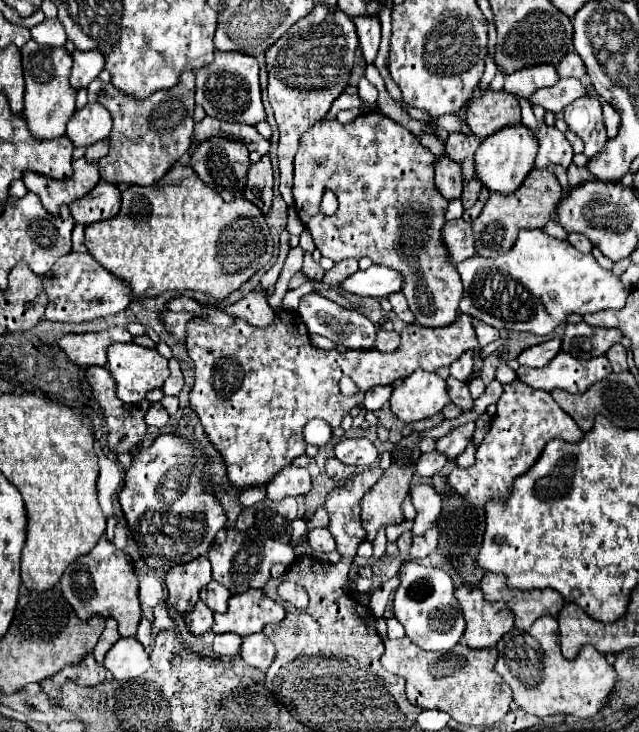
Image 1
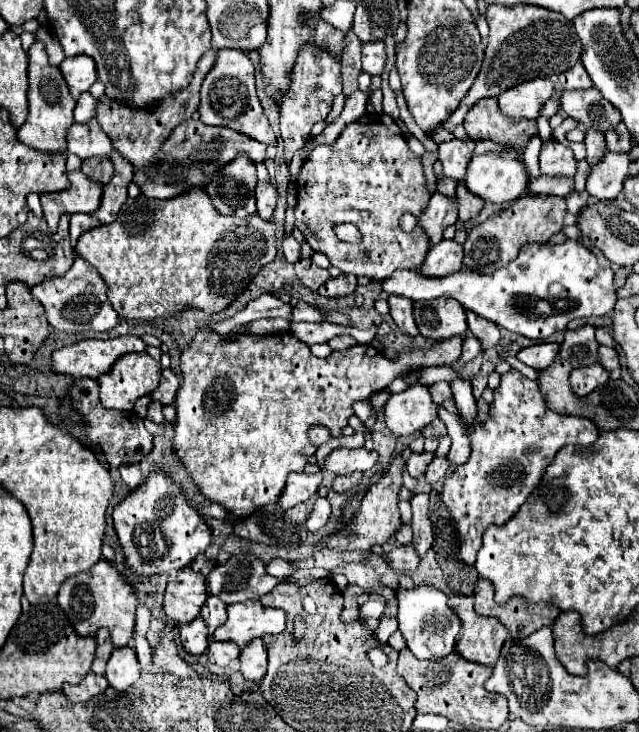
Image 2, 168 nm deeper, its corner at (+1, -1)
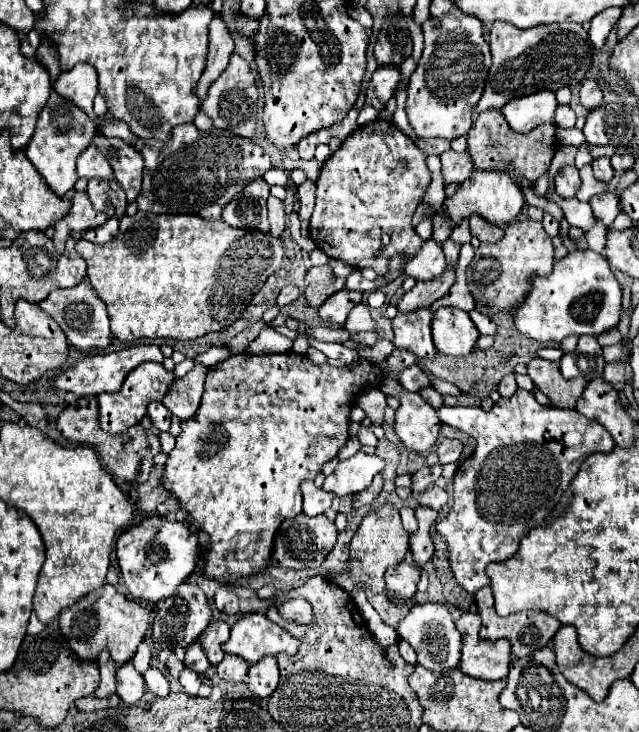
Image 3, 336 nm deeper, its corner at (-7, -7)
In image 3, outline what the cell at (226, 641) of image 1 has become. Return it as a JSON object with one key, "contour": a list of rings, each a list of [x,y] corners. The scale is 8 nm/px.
{"contour":[[[224,656],[224,660],[216,666],[218,668],[218,676],[222,680],[230,680],[230,682],[244,682],[250,664],[246,664],[246,660],[238,658],[238,656]]]}

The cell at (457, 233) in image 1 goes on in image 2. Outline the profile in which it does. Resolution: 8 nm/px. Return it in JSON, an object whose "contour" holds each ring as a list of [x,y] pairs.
{"contour":[[[442,240],[438,246],[434,246],[434,250],[428,252],[426,260],[420,268],[416,268],[416,272],[426,278],[444,278],[462,268],[462,258],[464,252],[460,244],[454,240]]]}

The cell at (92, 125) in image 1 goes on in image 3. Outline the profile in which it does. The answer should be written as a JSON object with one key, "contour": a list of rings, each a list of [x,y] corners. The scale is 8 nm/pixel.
{"contour":[[[90,144],[86,148],[86,152],[82,152],[82,156],[78,156],[78,176],[82,178],[112,178],[112,168],[108,164],[108,160],[102,156],[102,152],[98,152],[98,148],[94,144]]]}

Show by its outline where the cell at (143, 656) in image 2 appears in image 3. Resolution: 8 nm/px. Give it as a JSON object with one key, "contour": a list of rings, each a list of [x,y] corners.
{"contour":[[[150,666],[150,668],[144,672],[144,680],[146,680],[146,688],[148,688],[150,692],[154,692],[156,696],[166,696],[166,694],[170,692],[170,686],[168,686],[166,676],[164,676],[158,668],[154,668],[154,666]]]}

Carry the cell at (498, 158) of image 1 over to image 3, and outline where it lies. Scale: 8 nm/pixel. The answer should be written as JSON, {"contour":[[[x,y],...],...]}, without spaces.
{"contour":[[[474,170],[470,174],[470,178],[460,184],[460,192],[456,192],[452,198],[446,198],[444,206],[454,224],[460,224],[462,218],[468,218],[472,214],[478,214],[492,224],[508,224],[520,214],[520,210],[524,206],[524,194],[522,194],[520,186],[514,184],[514,180],[510,180],[510,176],[506,176],[504,172]]]}

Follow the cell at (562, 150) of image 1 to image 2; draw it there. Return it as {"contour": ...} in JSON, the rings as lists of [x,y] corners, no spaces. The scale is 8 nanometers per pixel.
{"contour":[[[556,140],[544,142],[540,152],[540,170],[546,176],[566,176],[574,178],[576,174],[576,158],[566,144]]]}

